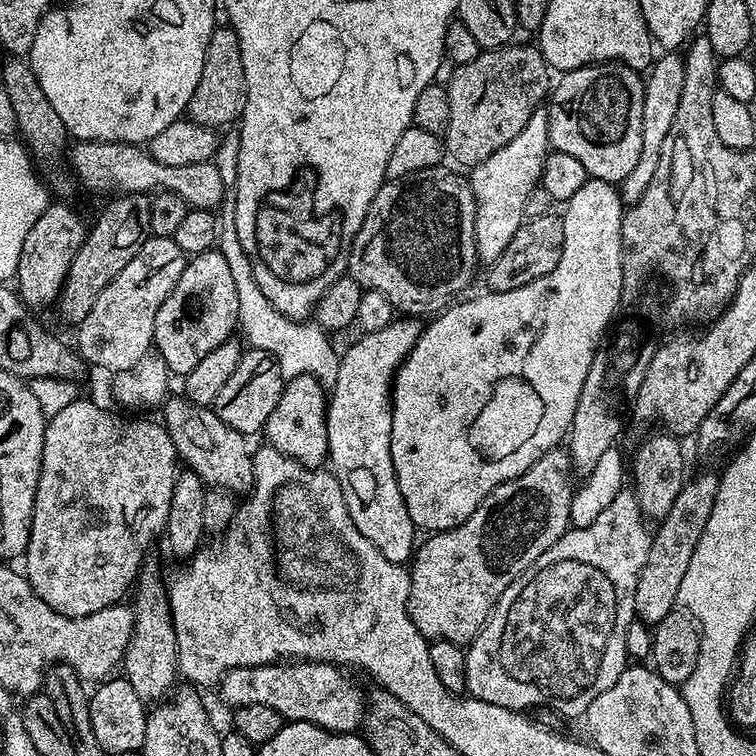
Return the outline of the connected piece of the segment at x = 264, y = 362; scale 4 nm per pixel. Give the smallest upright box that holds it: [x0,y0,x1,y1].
[214,347,286,434]

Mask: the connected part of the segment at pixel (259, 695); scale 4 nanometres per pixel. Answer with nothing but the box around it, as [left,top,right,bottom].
[218,660,366,733]

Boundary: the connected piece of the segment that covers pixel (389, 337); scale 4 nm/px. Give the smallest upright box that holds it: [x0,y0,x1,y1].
[326,318,422,565]

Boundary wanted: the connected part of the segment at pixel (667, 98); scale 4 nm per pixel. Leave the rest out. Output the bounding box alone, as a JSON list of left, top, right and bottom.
[620,50,686,206]

